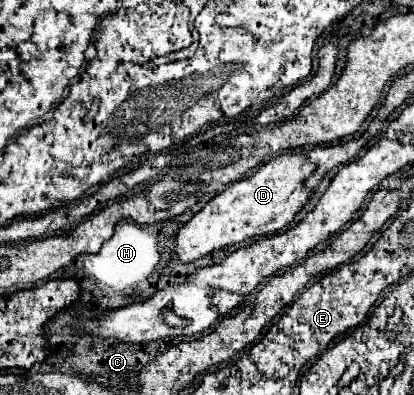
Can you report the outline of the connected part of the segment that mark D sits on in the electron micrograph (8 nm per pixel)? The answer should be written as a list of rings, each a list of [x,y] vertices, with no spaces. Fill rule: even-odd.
[[[281,154],[263,164],[251,178],[227,186],[179,230],[175,238],[179,260],[187,264],[205,254],[211,254],[213,250],[221,250],[249,238],[261,238],[283,230],[309,202],[313,188],[303,186],[303,182],[315,172],[315,168],[317,164],[311,162],[305,154]]]

